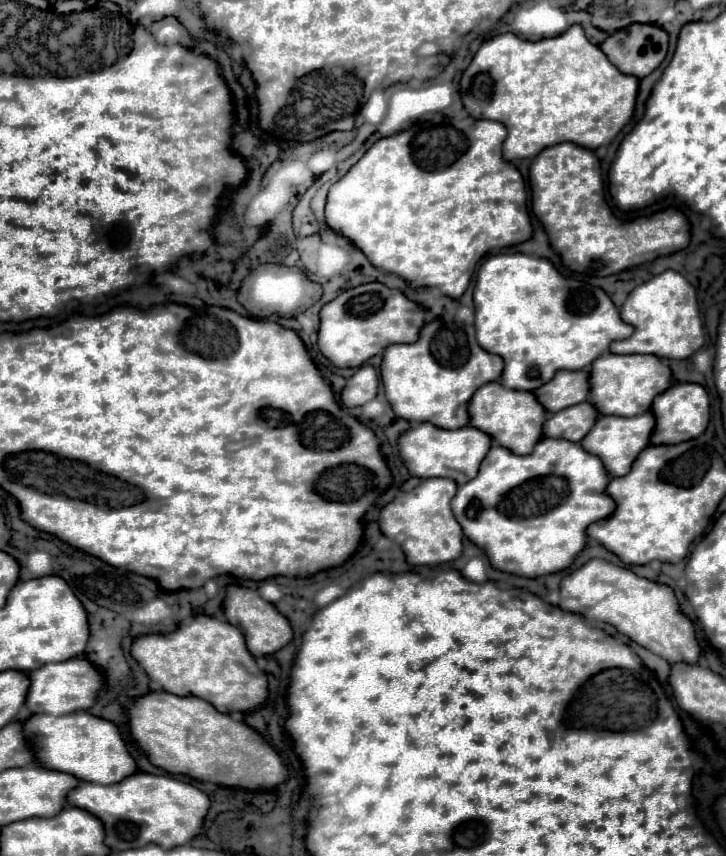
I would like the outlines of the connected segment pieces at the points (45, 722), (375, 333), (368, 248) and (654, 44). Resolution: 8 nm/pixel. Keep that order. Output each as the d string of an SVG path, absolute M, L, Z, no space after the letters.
M76 711L70 715L32 715L24 731L36 745L40 745L40 763L46 769L56 769L72 773L74 777L90 783L110 785L112 781L124 781L132 773L138 773L134 757L128 753L128 747L120 735L120 729L106 719L90 715L86 711Z
M366 283L344 291L334 301L324 305L324 309L320 311L318 347L336 367L362 367L370 357L382 353L388 345L418 341L420 331L424 327L424 315L426 309L420 303L410 301L400 289L390 289L384 283Z
M468 115L464 119L452 119L450 123L430 123L430 121L420 123L420 125L414 125L410 129L406 129L406 131L400 131L392 137L384 137L384 139L376 141L366 151L366 155L338 183L332 185L332 189L328 193L328 203L326 203L326 221L332 229L336 229L344 237L352 239L354 245L368 255L368 259L374 263L374 267L378 267L382 271L390 271L390 273L406 279L414 287L438 287L444 295L458 299L468 289L478 261L488 251L518 245L518 243L524 243L532 237L532 223L530 223L530 215L526 211L526 185L524 185L524 179L512 163L502 159L502 143L504 143L506 135L508 135L508 131L500 121L474 119L474 117Z
M632 23L616 33L612 33L600 49L604 55L626 75L634 75L638 79L650 75L668 55L668 33L658 25L644 25L644 23Z

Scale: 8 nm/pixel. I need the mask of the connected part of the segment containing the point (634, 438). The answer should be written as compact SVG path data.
M648 411L644 415L636 415L636 417L602 415L602 417L598 417L596 425L592 427L588 437L584 437L584 441L580 445L588 453L594 453L604 461L604 467L608 469L610 477L622 477L622 475L630 473L636 457L650 445L650 437L652 437L654 427L656 427L656 419L654 419L652 411Z

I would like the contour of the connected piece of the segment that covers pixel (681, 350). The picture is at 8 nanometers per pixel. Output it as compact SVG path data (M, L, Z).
M664 271L638 285L620 307L620 315L626 323L634 325L636 331L628 339L612 343L612 353L652 353L662 359L688 359L704 345L704 327L698 311L696 291L676 271Z

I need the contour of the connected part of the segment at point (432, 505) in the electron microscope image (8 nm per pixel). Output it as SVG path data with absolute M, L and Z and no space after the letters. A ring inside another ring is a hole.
M426 479L410 493L402 493L380 511L380 529L386 537L398 539L410 565L448 563L462 555L464 531L452 513L452 499L458 483L452 479Z

